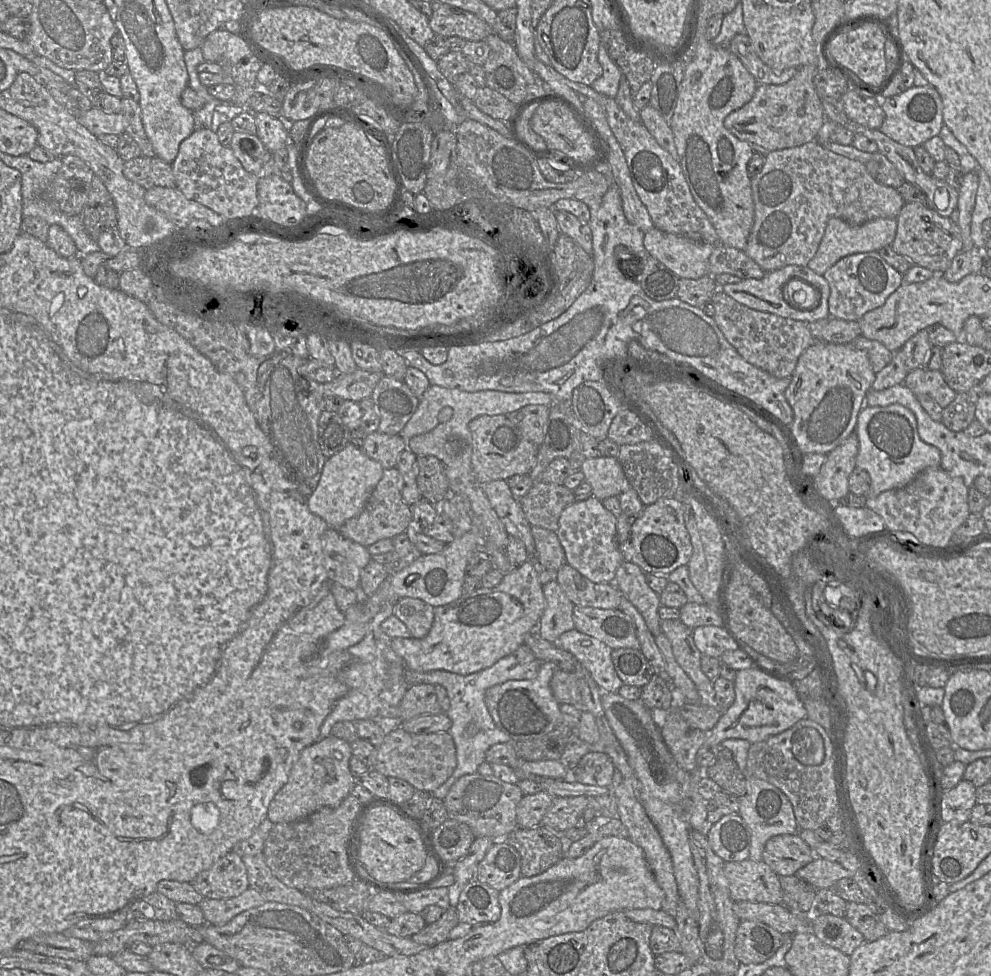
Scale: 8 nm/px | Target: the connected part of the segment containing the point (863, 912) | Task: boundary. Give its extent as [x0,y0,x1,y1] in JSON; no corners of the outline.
[845,902,889,941]

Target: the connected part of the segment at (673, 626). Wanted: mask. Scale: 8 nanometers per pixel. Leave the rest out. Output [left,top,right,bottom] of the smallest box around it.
[660,619,714,698]

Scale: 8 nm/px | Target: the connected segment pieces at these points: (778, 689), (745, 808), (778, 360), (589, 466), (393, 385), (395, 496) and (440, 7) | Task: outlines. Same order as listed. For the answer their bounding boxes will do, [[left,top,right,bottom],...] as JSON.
[[696,667,807,757],[739,775,799,861],[711,289,816,378],[580,457,631,501],[370,376,420,435],[340,467,413,547],[429,2,492,41]]

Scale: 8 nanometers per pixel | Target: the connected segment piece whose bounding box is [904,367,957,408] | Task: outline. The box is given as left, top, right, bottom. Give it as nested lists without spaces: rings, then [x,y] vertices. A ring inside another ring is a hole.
[[[923,367],[909,371],[904,384],[917,396],[928,395],[942,408],[946,408],[956,397],[945,381],[941,370],[928,370]]]

